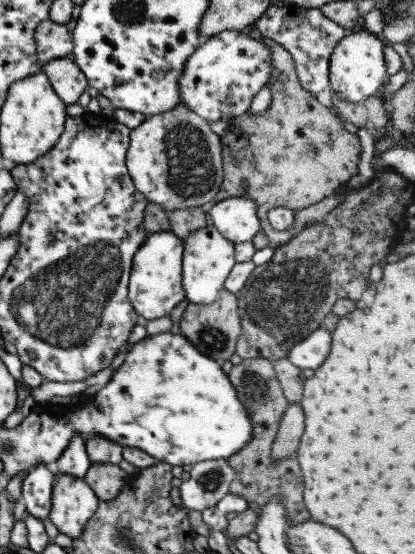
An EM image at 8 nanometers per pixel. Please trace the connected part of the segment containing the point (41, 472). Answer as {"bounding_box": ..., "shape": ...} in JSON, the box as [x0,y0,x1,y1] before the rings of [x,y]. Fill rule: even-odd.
{"bounding_box":[21,464,56,522],"shape":[[[38,464],[24,476],[21,484],[21,495],[24,497],[26,512],[42,522],[49,516],[52,508],[51,498],[55,479],[56,475],[44,464]]]}

